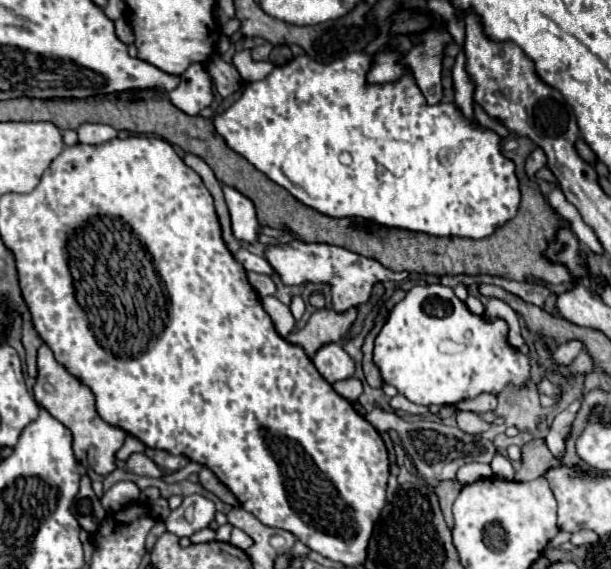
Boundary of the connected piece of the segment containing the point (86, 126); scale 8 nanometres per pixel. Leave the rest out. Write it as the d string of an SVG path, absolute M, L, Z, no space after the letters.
M83 123L83 125L77 129L77 135L79 135L79 143L97 145L97 143L105 143L105 141L109 141L109 139L115 139L115 137L117 137L117 131L115 131L111 125Z

